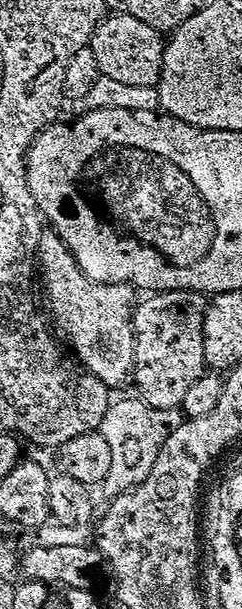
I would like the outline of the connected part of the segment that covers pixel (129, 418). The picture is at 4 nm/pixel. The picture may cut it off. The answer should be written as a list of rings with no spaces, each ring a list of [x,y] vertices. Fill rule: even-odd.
[[[139,397],[124,398],[121,402],[113,401],[100,425],[100,433],[106,436],[106,444],[110,444],[110,460],[112,461],[111,481],[116,481],[116,490],[127,491],[128,466],[137,466],[141,475],[147,476],[158,460],[158,452],[164,441],[168,439],[168,431],[180,425],[182,414],[179,409],[159,410],[146,404]]]

